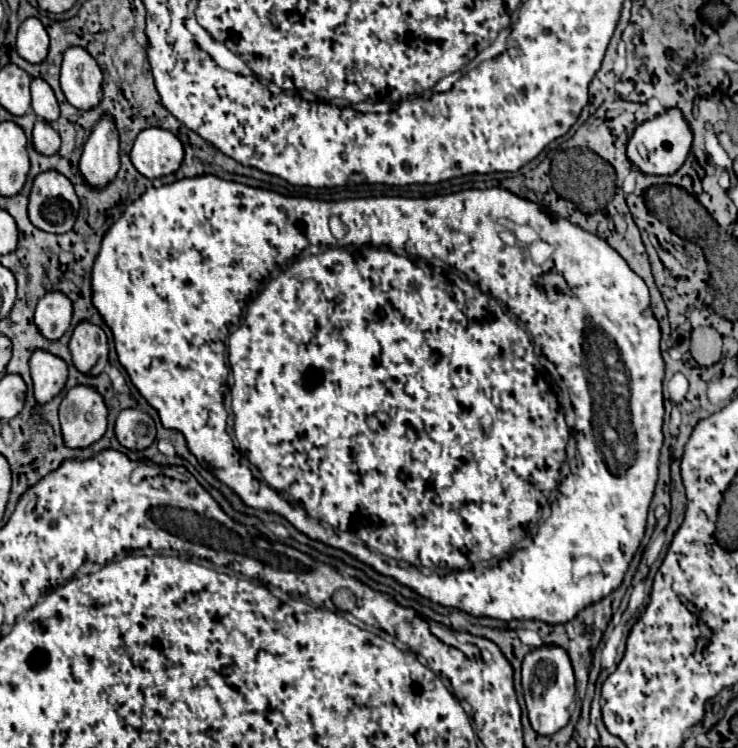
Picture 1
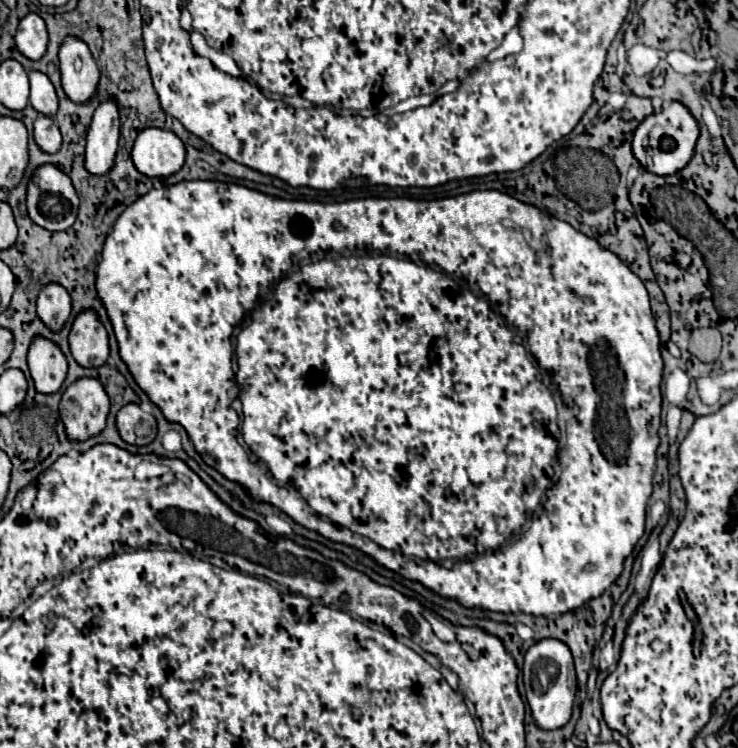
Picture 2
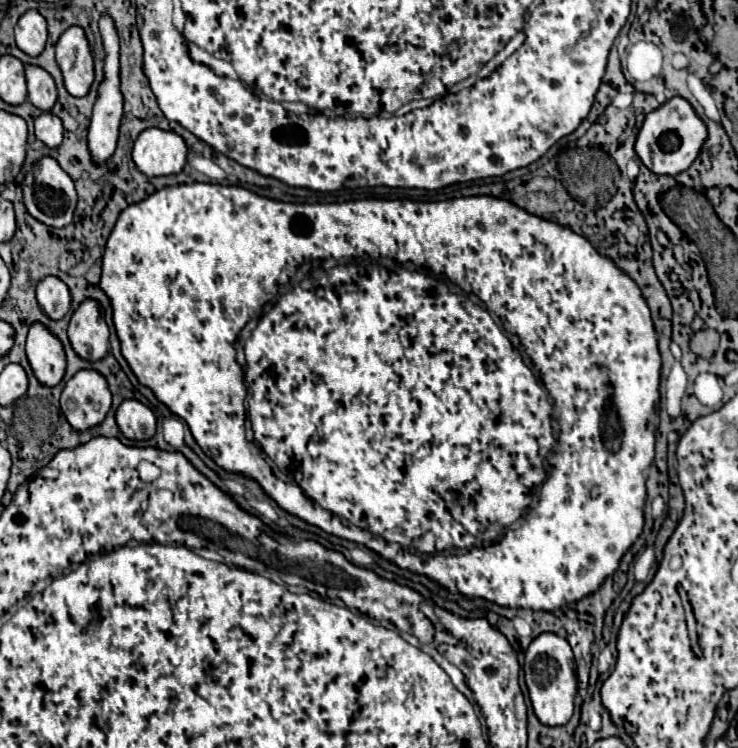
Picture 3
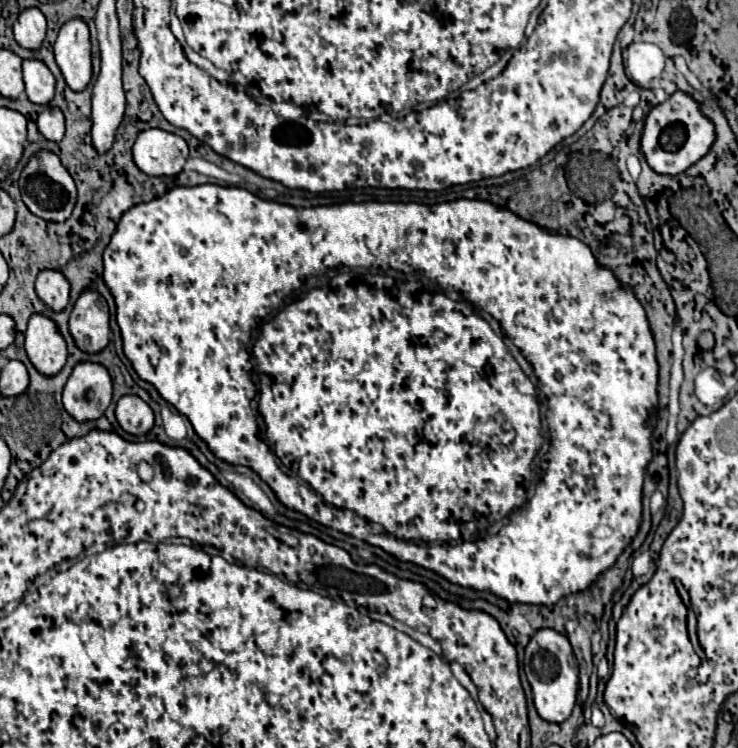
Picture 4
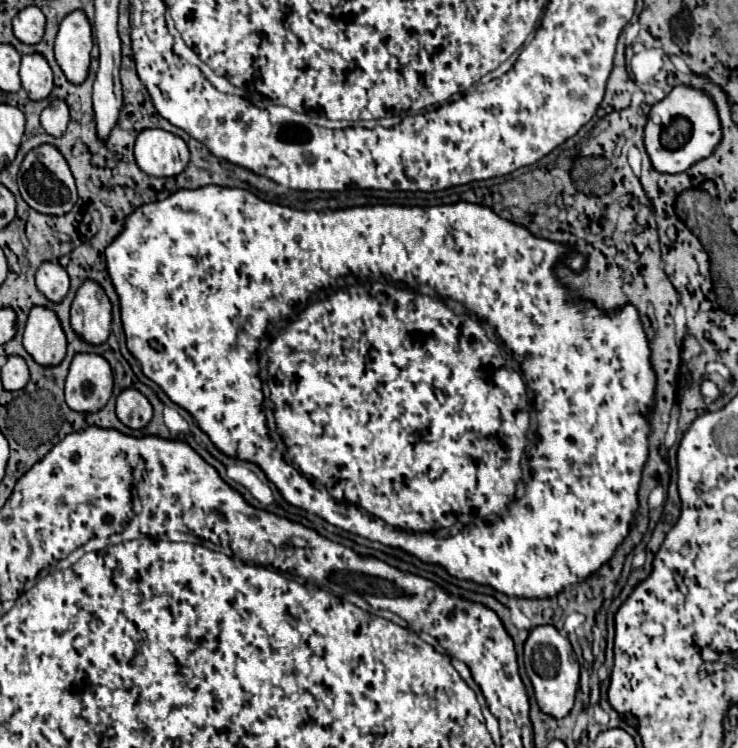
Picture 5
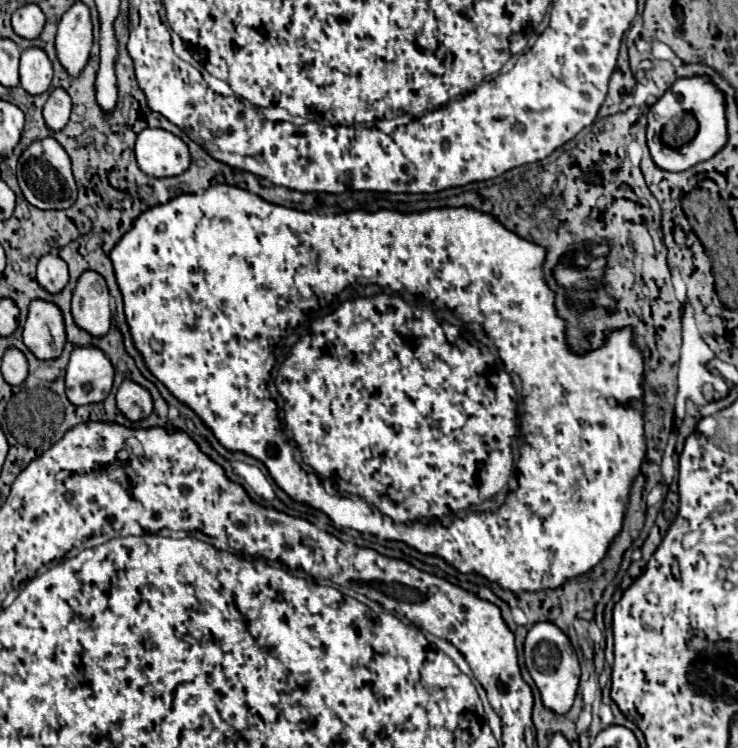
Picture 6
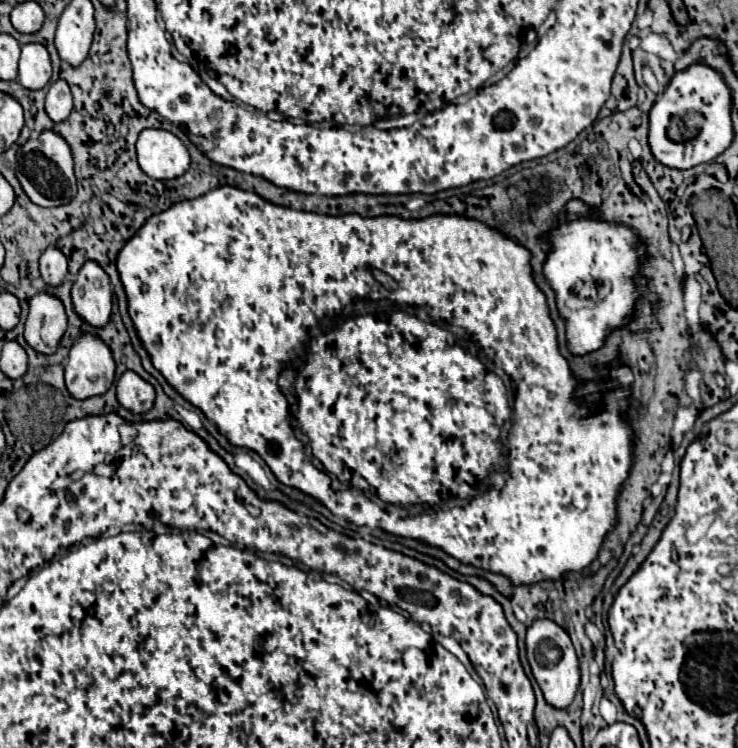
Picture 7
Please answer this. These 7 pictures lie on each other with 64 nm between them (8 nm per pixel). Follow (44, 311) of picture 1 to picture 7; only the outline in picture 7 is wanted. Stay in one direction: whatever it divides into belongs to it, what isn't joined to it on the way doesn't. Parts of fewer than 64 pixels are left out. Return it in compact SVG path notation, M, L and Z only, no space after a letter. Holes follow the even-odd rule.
M50 246L40 256L40 274L42 274L42 280L48 286L60 286L68 276L68 260L66 260L66 256L58 248Z

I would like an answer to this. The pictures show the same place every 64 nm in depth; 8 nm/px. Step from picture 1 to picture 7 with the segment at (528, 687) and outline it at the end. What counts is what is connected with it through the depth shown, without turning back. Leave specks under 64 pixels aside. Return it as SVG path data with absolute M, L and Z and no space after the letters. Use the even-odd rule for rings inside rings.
M536 620L526 632L526 656L546 702L558 710L566 710L572 704L580 684L578 656L566 630L552 620Z

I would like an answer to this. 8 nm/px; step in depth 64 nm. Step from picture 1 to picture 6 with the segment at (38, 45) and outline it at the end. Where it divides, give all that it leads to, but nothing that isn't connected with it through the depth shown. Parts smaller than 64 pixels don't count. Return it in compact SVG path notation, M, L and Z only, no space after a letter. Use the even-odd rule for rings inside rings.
M26 4L22 8L18 8L12 14L12 28L18 36L26 38L26 40L34 40L42 34L44 28L44 14L36 4Z

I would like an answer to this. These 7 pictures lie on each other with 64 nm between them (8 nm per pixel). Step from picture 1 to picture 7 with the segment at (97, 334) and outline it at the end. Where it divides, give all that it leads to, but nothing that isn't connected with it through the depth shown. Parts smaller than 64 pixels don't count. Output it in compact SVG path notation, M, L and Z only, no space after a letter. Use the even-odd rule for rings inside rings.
M86 262L74 278L72 304L76 314L94 328L104 328L110 322L112 288L106 272L96 262Z

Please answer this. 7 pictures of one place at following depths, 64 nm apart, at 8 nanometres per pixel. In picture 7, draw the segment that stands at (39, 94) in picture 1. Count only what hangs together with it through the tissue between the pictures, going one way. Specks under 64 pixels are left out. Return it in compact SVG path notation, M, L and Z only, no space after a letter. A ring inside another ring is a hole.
M42 44L22 46L18 82L28 90L42 90L52 76L52 64L48 50Z

